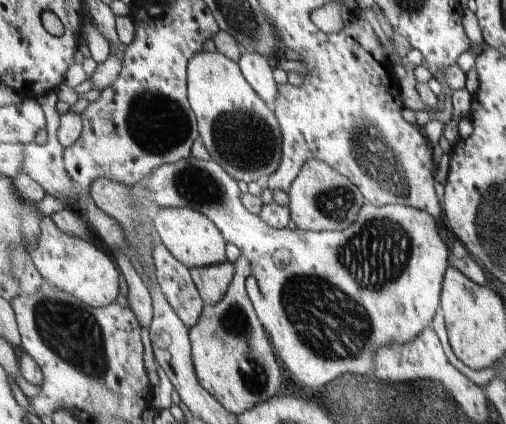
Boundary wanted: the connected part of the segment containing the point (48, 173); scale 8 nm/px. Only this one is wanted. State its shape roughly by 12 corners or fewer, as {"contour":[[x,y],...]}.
{"contour":[[56,91],[38,97],[49,140],[25,144],[23,171],[46,193],[63,199],[75,181],[59,140]]}

